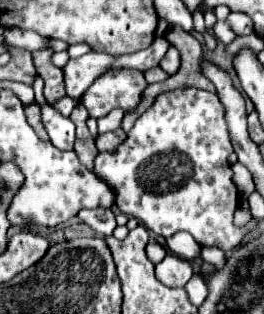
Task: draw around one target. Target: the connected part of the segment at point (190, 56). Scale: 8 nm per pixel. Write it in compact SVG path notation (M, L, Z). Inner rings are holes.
M171 26L167 32L165 32L167 40L181 52L181 68L177 70L177 74L169 76L165 82L159 82L159 84L149 84L141 96L141 102L135 110L127 112L125 118L123 118L123 124L121 128L127 132L133 122L143 114L143 110L147 110L155 96L161 94L161 92L167 92L167 90L175 90L175 88L185 88L185 86L195 86L195 88L203 88L203 90L209 90L209 92L215 92L215 86L211 80L205 78L203 70L201 70L201 62L203 62L203 50L201 50L201 44L189 34L185 32L181 26Z

